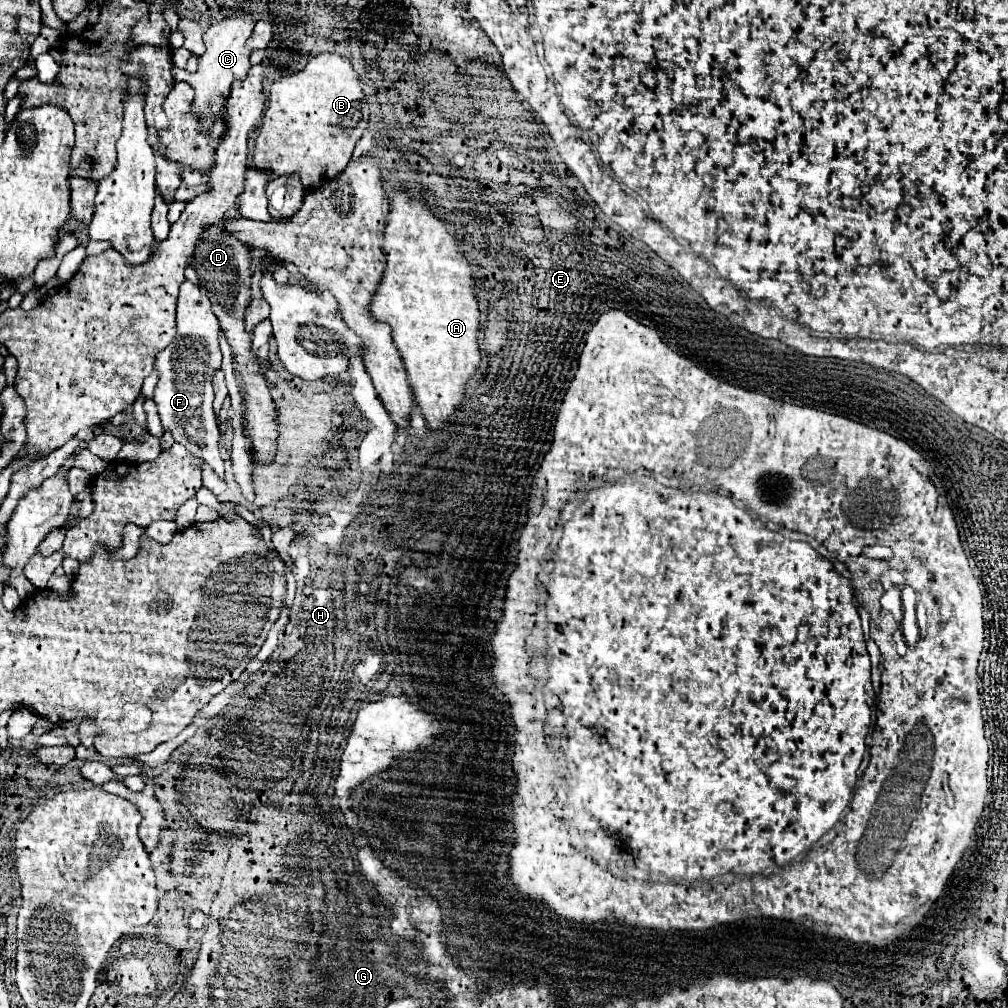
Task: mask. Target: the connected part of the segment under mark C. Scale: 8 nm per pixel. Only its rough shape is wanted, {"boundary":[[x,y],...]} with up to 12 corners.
{"boundary":[[250,16],[204,32],[198,70],[172,67],[196,90],[202,134],[222,114],[232,82],[250,70]]}

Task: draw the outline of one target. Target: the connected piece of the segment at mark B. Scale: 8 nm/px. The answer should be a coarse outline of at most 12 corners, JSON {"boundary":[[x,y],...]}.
{"boundary":[[320,52],[270,86],[252,160],[318,190],[370,106],[350,58]]}

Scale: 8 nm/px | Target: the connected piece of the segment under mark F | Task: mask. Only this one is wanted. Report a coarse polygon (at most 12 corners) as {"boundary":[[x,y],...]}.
{"boundary":[[190,280],[176,338],[156,354],[154,402],[174,442],[218,452],[220,324]]}

